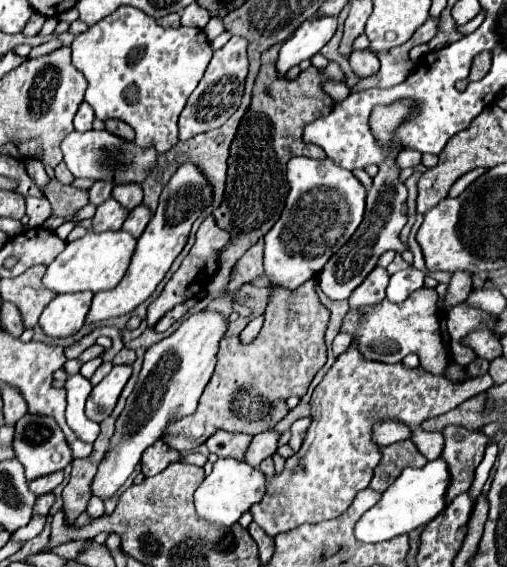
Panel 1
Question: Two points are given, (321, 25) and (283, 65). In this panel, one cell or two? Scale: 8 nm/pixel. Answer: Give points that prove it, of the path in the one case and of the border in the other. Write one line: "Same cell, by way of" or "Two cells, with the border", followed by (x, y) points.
Same cell, by way of (301, 42)

